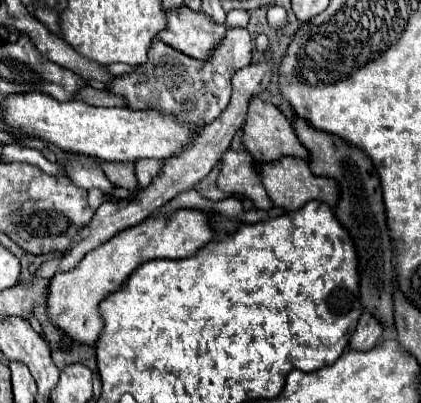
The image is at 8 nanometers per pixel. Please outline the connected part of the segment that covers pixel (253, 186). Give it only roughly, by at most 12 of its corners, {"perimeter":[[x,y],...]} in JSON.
{"perimeter":[[225,151],[217,187],[271,209],[253,157]]}

